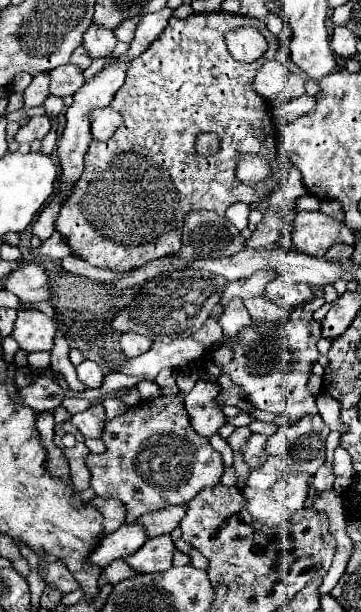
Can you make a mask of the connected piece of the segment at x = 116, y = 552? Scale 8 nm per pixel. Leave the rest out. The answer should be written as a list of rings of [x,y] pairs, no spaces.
[[[138,522],[126,526],[122,524],[116,532],[104,536],[100,544],[90,552],[88,564],[94,564],[98,568],[106,568],[116,558],[126,558],[132,552],[140,550],[142,544],[148,540],[146,528]]]

